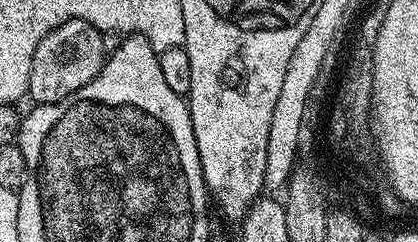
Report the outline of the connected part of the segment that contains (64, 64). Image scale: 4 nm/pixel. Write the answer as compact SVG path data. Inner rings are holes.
M66 20L63 24L56 24L41 42L37 42L37 50L33 50L33 62L29 66L29 86L27 96L35 104L57 102L85 86L103 68L105 51L103 52L104 33L95 28L87 20Z

